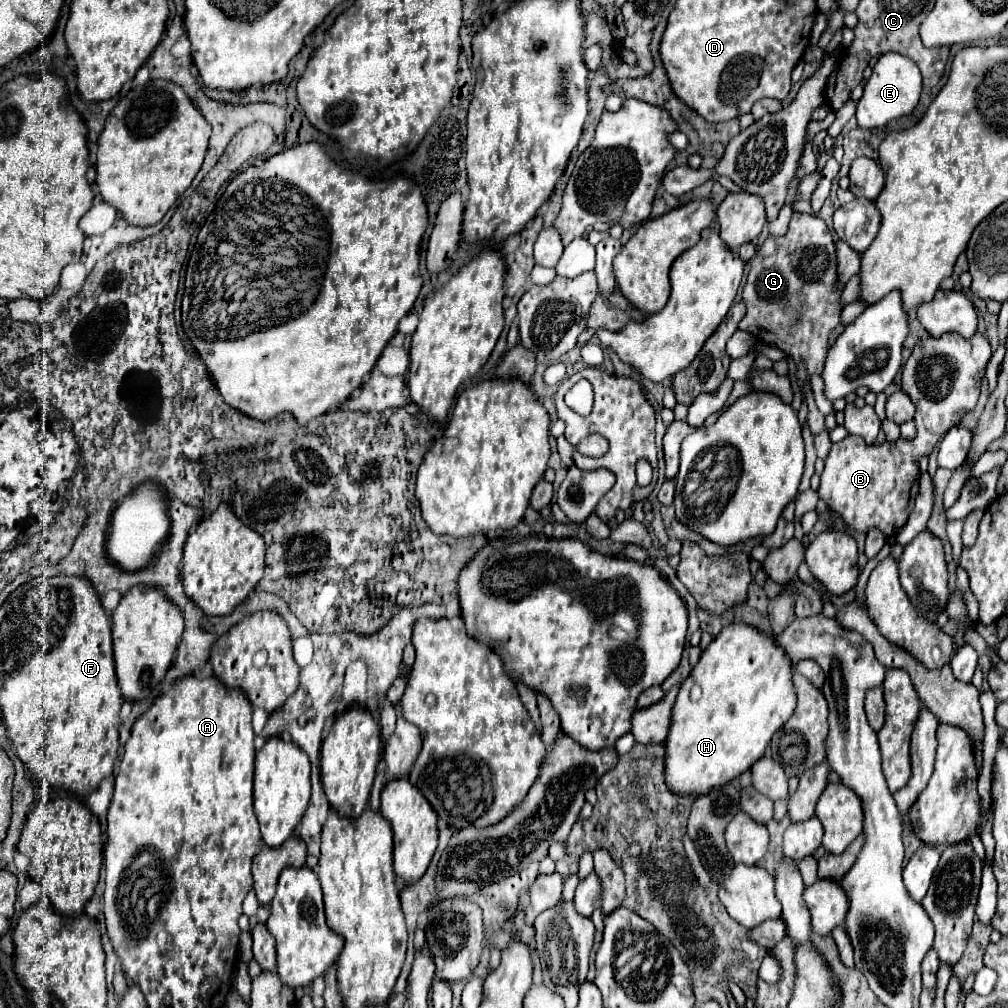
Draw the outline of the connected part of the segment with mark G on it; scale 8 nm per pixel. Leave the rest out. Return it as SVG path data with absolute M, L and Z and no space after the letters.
M794 211L788 225L788 233L782 237L770 235L756 251L756 255L750 259L750 273L748 273L742 297L744 297L742 301L746 303L746 315L738 323L738 329L790 353L796 363L804 359L806 373L820 375L828 353L828 335L838 327L840 311L842 311L838 305L840 289L838 289L838 277L836 277L836 247L826 223L816 215Z

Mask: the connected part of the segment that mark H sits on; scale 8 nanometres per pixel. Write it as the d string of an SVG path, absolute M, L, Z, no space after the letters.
M732 623L728 627L722 629L720 635L714 637L714 641L710 643L710 647L702 653L700 661L696 663L696 667L690 671L688 679L682 683L676 703L672 707L672 719L670 719L670 731L668 731L668 739L666 743L666 761L664 761L664 781L668 791L676 793L676 795L706 795L710 793L714 787L722 787L726 783L730 783L732 779L736 779L738 775L742 775L744 771L748 771L762 755L764 749L768 747L772 735L788 721L788 717L792 715L792 711L796 709L796 693L792 687L792 667L788 667L788 659L784 659L780 655L780 651L776 651L776 647L772 647L772 637L760 633L754 627L748 627L744 623Z

